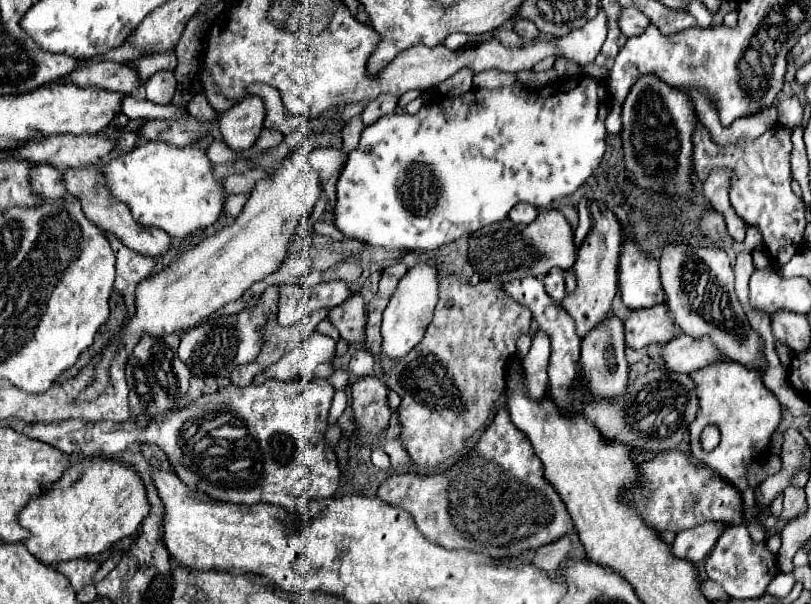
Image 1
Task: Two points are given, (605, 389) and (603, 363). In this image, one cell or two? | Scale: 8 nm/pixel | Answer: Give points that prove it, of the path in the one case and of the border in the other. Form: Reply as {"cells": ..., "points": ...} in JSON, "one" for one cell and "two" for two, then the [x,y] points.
{"cells":"one","points":[[602,376]]}

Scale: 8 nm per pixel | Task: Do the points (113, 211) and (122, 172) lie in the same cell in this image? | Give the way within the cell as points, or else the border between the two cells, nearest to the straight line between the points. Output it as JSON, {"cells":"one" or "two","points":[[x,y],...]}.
{"cells":"two","points":[[102,173],[107,189],[110,189],[111,197],[114,197],[115,201],[120,201],[123,202],[123,205],[127,205],[131,210],[132,216]]}

